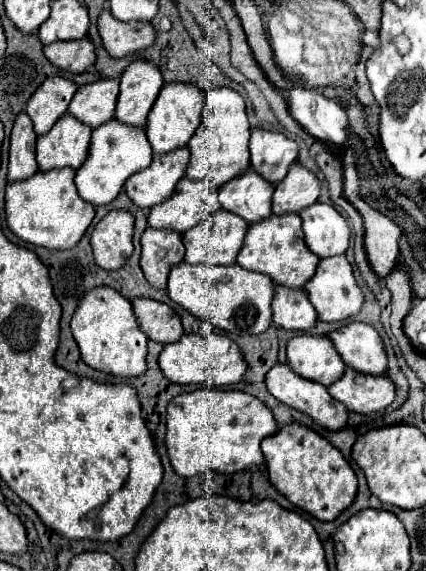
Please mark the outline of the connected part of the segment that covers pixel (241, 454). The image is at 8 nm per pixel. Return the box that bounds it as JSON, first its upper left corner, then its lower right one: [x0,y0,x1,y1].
[165,389,279,477]

